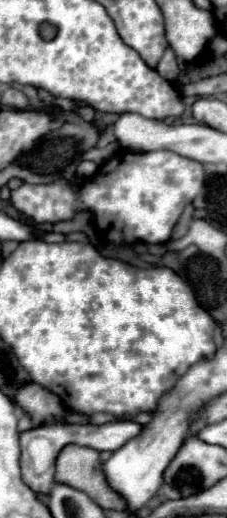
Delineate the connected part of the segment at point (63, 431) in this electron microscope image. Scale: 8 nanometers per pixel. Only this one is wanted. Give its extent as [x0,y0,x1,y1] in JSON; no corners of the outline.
[19,422,141,494]

